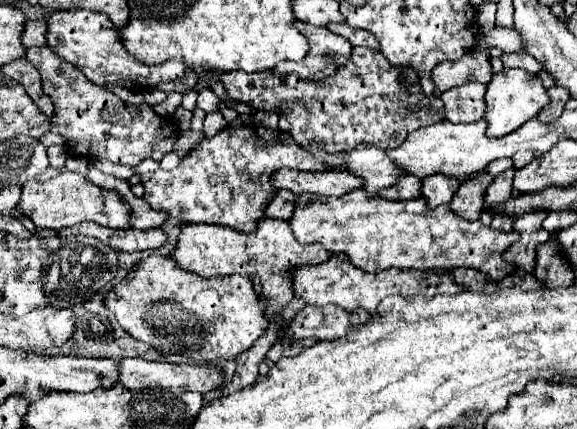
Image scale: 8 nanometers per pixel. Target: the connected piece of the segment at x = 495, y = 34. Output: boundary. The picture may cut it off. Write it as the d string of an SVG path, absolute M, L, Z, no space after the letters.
M494 28L488 32L488 38L484 34L486 44L490 46L498 46L502 48L506 54L510 52L522 52L522 40L518 40L518 32L516 28Z

